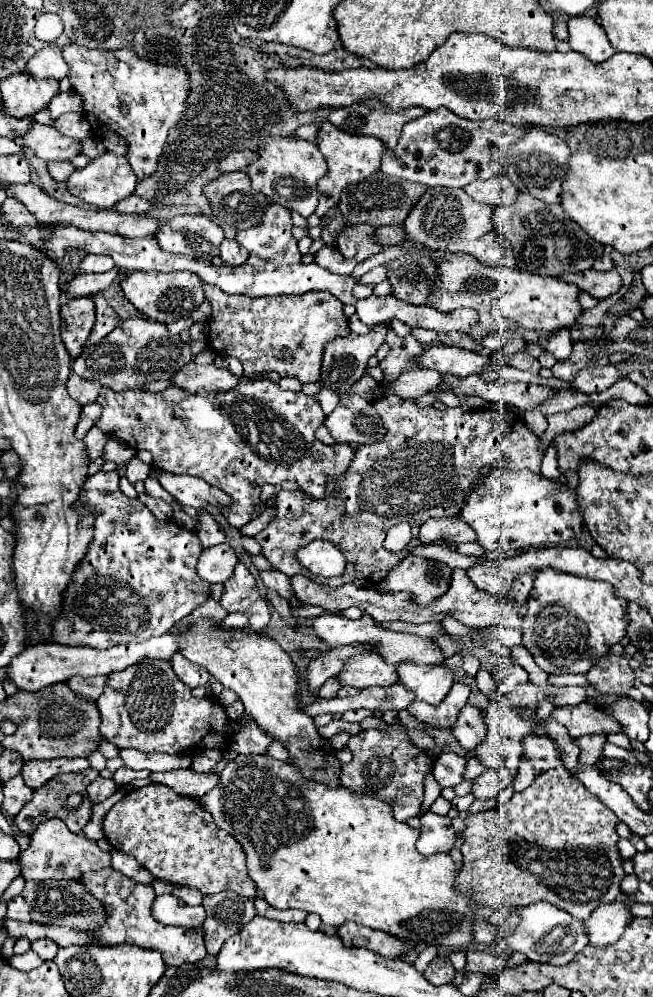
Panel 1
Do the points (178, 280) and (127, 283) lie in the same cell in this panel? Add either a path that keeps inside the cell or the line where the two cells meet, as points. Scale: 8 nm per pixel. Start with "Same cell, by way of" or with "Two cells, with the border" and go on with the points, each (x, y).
Same cell, by way of (153, 286)

